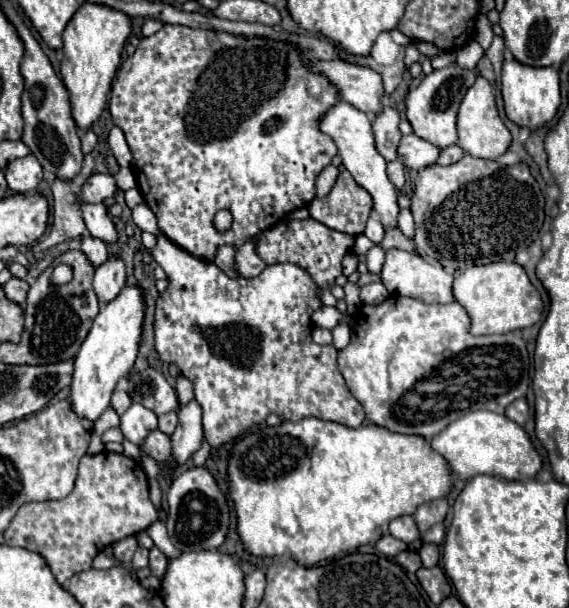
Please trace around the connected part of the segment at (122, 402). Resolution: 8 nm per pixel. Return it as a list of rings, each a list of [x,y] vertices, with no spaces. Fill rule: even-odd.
[[[115,390],[115,392],[113,392],[111,406],[115,408],[115,412],[117,412],[117,414],[125,412],[125,408],[129,408],[129,404],[131,404],[131,400],[129,400],[129,394],[127,394],[127,392],[119,392],[119,390]]]

